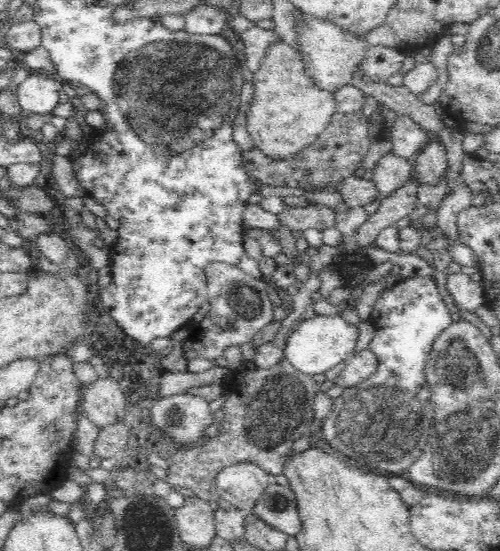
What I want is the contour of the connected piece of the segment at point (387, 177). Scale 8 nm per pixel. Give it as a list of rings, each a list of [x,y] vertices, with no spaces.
[[[391,151],[376,163],[372,181],[379,189],[379,195],[385,197],[400,189],[414,177],[413,158],[401,157]]]

